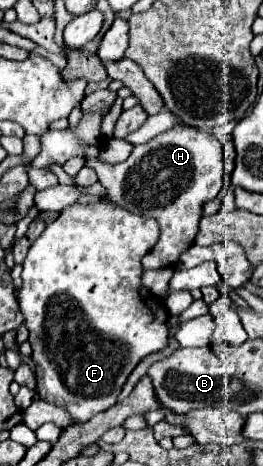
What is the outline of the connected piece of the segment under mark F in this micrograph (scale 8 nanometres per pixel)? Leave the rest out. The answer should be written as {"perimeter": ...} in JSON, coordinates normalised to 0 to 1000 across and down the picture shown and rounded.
{"perimeter":[[[388,423],[376,438],[293,433],[247,446],[110,532],[80,588],[87,618],[65,639],[125,742],[118,768],[133,777],[141,841],[171,863],[209,871],[240,867],[278,910],[316,910],[361,888],[422,876],[521,777],[635,742],[635,661],[612,639],[536,609],[536,554],[589,528],[597,511],[605,485],[582,468],[460,451],[407,423]]]}

